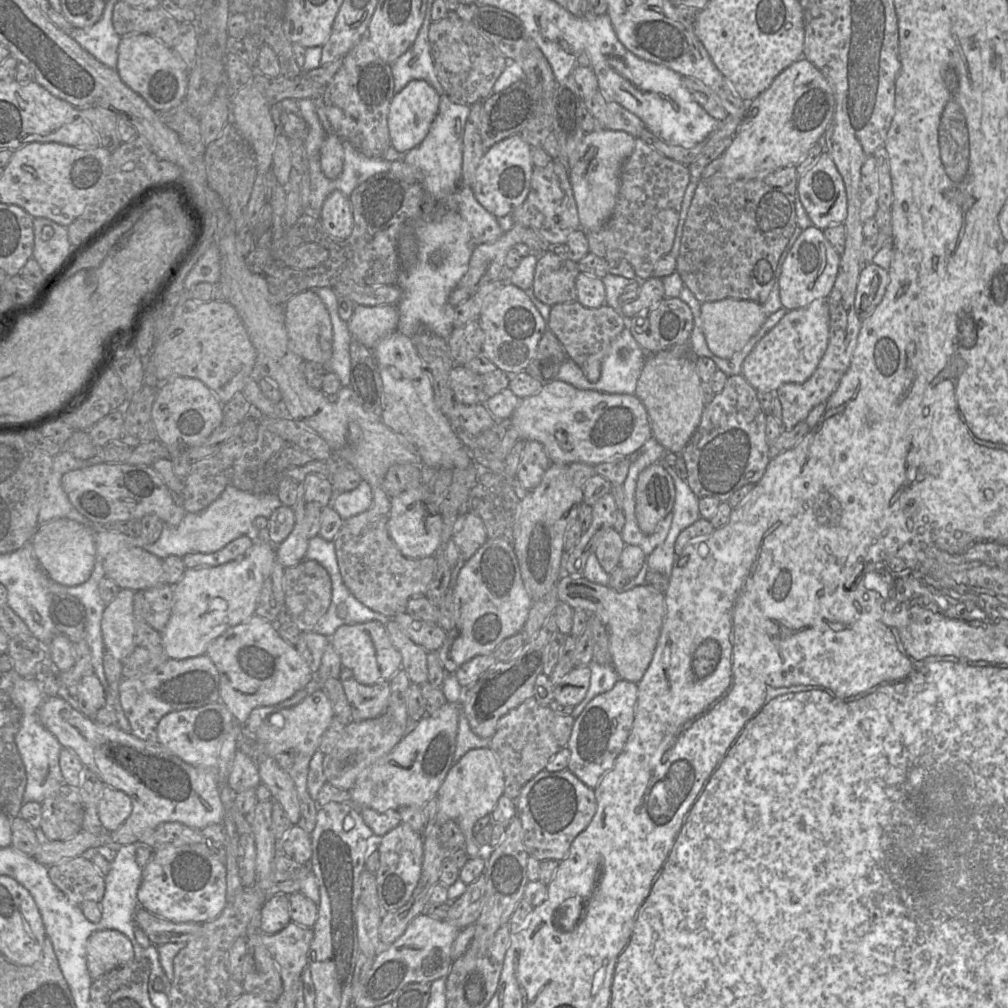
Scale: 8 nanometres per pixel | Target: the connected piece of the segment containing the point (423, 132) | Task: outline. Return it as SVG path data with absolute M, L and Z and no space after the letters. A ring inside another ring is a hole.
M412 80L397 92L391 101L388 114L391 146L401 155L418 146L427 136L438 114L439 104L436 90L424 80Z

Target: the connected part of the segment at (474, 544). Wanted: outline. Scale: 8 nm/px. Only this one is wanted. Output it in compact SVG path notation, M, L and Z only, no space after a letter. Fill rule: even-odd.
M471 512L465 516L462 527L451 538L465 561L471 558L487 539L483 521Z

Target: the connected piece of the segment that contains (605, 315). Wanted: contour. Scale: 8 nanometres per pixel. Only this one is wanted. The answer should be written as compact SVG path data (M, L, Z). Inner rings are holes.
M573 301L552 305L546 322L548 330L559 340L567 357L594 383L601 377L602 363L609 352L611 342L626 328L623 317L626 316L619 315L606 304L598 308L587 308L578 301Z

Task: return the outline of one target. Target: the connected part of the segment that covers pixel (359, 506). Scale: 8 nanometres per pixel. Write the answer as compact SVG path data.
M362 480L357 488L349 492L338 493L331 507L345 521L350 517L367 511L373 503L371 486Z

